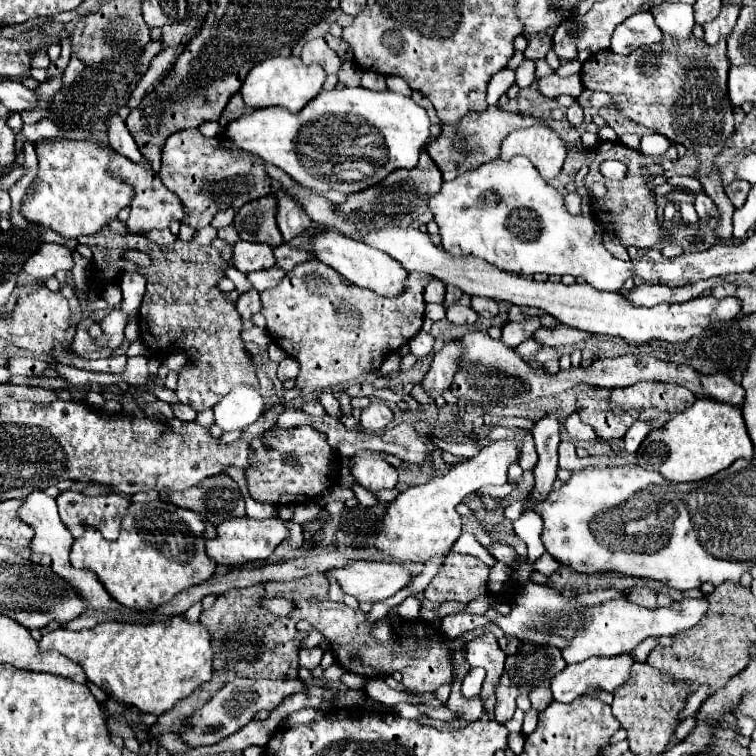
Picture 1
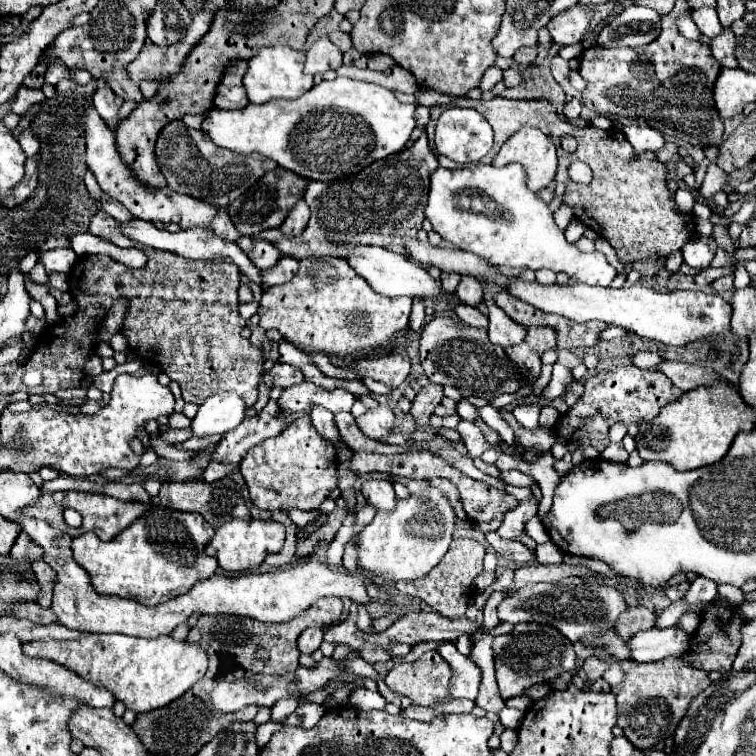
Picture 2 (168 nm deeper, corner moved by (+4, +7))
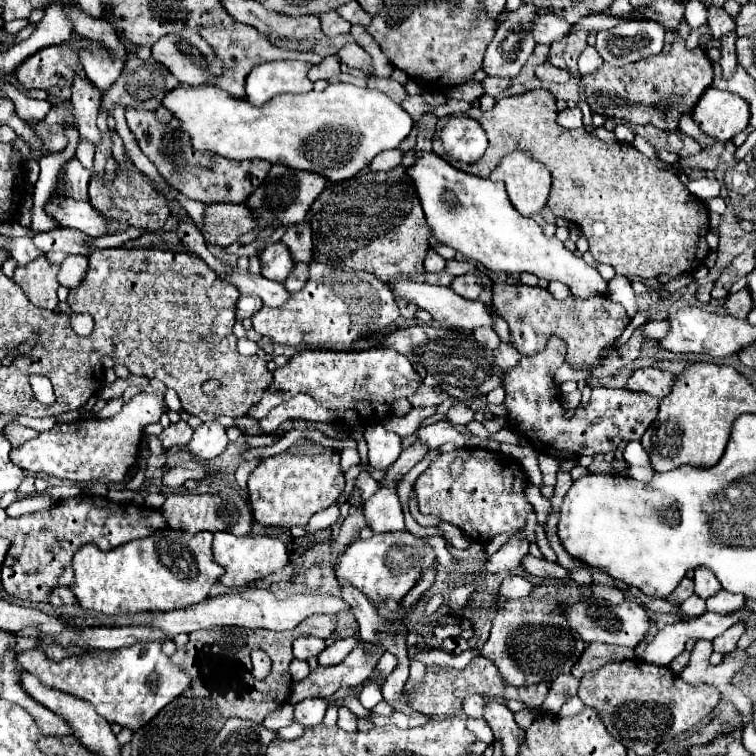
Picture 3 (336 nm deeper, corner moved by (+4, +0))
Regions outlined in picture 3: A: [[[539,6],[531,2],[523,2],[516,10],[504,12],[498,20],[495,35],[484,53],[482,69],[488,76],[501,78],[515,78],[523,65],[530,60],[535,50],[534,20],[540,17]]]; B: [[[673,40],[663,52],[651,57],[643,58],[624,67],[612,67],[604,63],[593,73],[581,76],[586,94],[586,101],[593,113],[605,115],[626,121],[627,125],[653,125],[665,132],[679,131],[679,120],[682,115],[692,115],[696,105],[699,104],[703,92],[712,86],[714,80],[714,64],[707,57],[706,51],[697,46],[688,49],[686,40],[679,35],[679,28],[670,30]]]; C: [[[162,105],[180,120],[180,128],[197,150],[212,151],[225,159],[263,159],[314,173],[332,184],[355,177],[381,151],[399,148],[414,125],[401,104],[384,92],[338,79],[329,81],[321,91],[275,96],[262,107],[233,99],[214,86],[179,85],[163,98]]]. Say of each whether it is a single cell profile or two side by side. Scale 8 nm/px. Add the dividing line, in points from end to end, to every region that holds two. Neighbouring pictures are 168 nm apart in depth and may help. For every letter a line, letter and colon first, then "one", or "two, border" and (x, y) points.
A: one
B: one
C: one

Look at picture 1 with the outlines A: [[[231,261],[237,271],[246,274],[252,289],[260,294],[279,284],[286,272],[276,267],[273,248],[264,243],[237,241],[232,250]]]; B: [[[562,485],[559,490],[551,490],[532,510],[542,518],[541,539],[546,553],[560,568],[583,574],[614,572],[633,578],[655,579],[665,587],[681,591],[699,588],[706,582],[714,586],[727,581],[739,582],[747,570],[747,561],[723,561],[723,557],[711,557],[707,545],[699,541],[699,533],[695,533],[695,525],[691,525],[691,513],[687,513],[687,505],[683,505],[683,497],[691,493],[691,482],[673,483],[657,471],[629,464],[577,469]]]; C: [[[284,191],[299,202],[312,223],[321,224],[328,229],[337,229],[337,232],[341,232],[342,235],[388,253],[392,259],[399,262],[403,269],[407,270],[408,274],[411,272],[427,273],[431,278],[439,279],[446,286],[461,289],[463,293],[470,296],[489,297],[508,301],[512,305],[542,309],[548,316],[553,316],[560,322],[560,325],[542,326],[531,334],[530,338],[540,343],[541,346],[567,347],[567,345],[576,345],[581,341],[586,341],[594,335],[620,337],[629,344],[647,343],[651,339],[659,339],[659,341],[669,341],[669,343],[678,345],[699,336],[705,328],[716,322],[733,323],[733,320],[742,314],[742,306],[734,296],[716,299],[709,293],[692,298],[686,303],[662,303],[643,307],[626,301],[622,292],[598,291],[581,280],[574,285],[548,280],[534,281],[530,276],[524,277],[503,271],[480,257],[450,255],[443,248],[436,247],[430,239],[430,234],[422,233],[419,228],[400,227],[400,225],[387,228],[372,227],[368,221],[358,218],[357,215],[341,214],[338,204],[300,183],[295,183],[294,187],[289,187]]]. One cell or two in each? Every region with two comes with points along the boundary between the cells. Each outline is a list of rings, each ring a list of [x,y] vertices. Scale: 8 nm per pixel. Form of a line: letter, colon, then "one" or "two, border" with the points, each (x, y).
A: two, border (275, 266), (260, 270), (250, 270), (245, 273)
B: one
C: two, border (560, 324), (578, 329), (595, 334)

